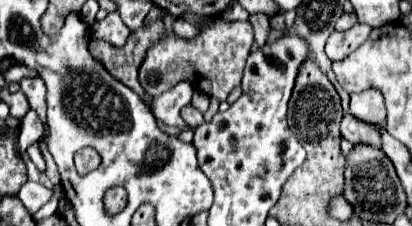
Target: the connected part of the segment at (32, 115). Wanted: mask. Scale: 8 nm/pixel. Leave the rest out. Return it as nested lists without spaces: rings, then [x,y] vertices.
[[[36,111],[26,113],[26,117],[24,117],[22,123],[20,123],[20,137],[18,137],[18,149],[20,149],[22,155],[26,153],[26,149],[28,149],[32,143],[36,143],[36,141],[40,139],[42,129],[44,129],[44,127],[42,127],[42,121],[38,119]]]

